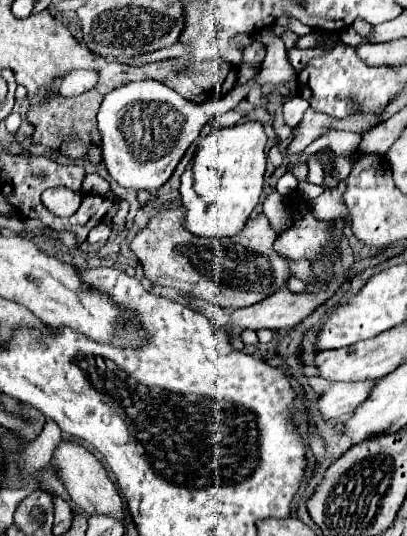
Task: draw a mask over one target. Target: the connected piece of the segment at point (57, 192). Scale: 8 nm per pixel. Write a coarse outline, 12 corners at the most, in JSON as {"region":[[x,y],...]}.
{"region":[[51,188],[43,204],[55,216],[75,214],[83,194]]}

